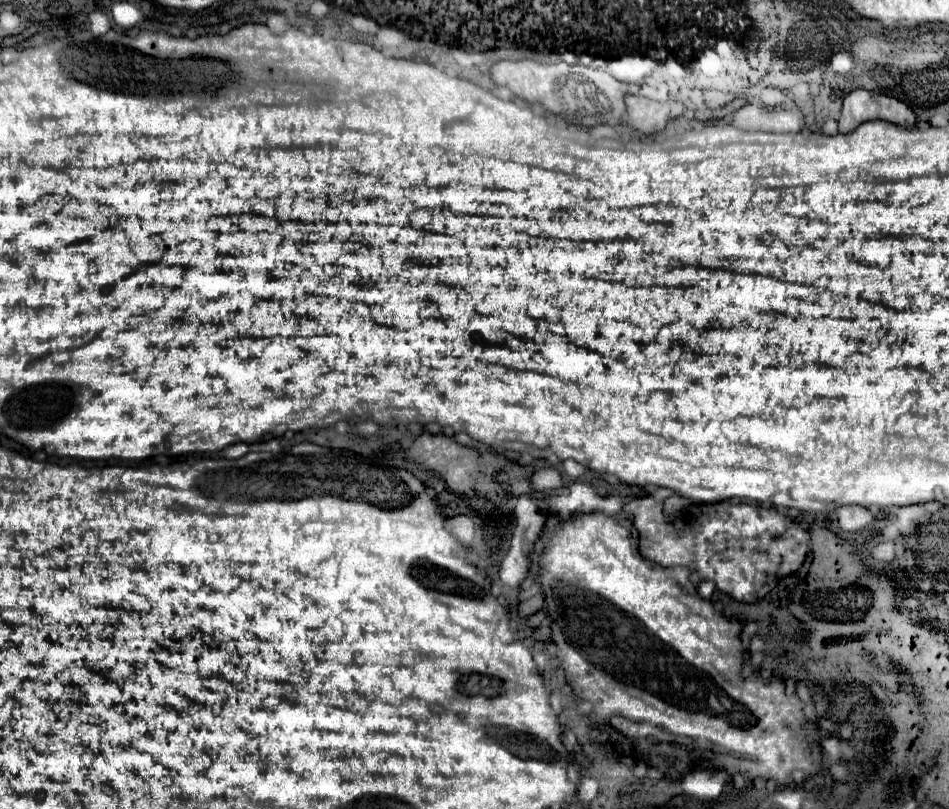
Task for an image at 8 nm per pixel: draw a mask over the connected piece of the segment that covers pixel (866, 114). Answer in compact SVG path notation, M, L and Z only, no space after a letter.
M852 90L844 98L842 116L838 120L838 130L842 134L852 132L866 120L888 120L902 128L914 126L914 112L900 100L884 94L874 94L868 90Z

